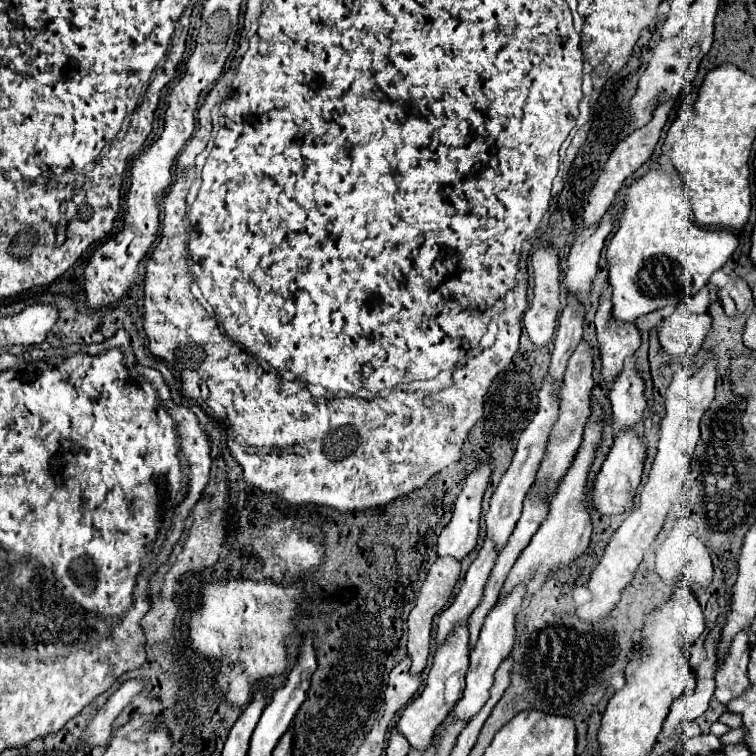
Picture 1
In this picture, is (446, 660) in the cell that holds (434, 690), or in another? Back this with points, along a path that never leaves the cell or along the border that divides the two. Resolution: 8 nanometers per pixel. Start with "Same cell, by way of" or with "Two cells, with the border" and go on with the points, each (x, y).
Same cell, by way of (433, 675)

